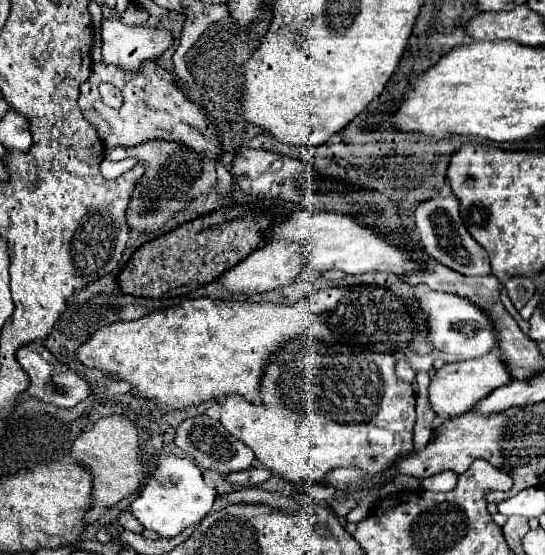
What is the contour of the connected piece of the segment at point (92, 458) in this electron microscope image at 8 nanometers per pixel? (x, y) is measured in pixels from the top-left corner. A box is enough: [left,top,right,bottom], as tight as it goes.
[71,416,149,508]

